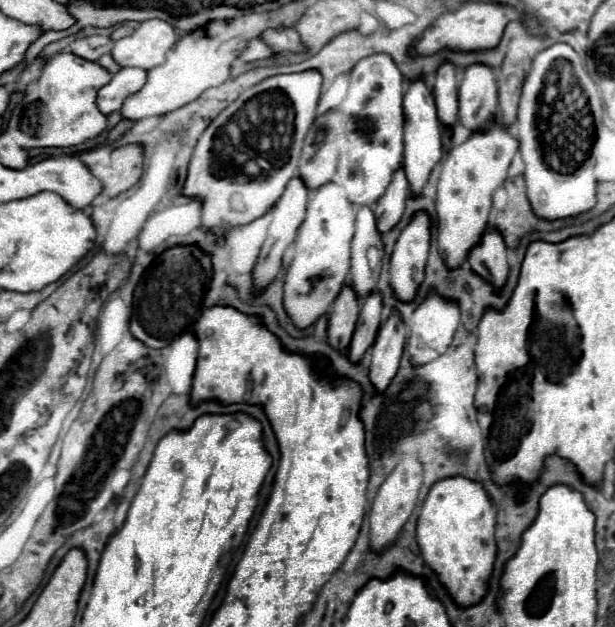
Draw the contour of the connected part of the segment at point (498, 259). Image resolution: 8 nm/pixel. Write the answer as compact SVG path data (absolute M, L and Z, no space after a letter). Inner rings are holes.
M485 231L481 243L469 253L469 265L489 285L503 287L507 281L507 247L497 231Z

